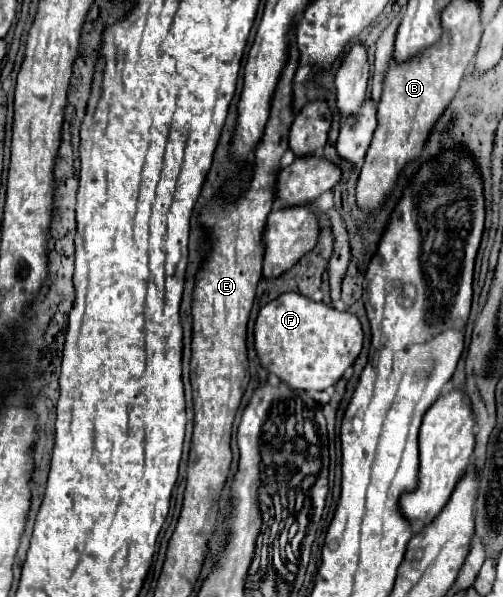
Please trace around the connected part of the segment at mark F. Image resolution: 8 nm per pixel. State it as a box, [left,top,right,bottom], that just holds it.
[256,293,362,391]

